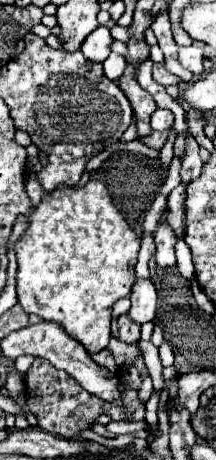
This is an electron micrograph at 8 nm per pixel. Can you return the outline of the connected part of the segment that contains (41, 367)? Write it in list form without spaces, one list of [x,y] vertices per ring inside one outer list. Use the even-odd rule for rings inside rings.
[[[35,358],[31,368],[25,374],[25,394],[27,394],[27,404],[31,412],[35,414],[39,428],[45,432],[51,432],[61,438],[77,438],[79,430],[89,428],[97,416],[107,414],[111,420],[145,420],[145,404],[139,400],[137,390],[129,386],[129,382],[123,378],[123,370],[109,370],[109,378],[117,378],[119,384],[125,388],[121,404],[109,404],[97,396],[91,396],[73,380],[67,372],[53,368],[47,360]]]

